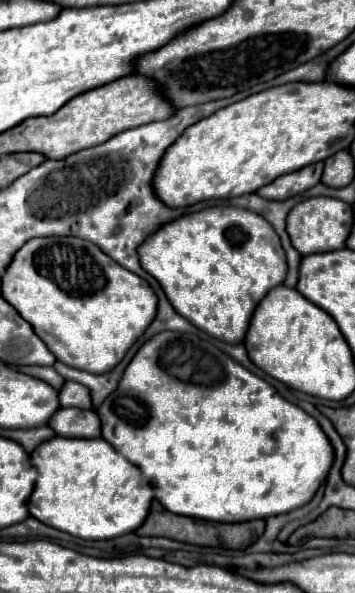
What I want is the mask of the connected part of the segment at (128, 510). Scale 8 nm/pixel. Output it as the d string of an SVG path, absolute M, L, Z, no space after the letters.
M54 436L30 454L32 466L36 468L36 484L32 490L32 496L28 498L28 512L36 520L44 522L46 526L58 528L62 532L68 532L72 536L84 538L84 540L110 540L116 536L124 536L128 532L134 532L148 516L150 502L154 498L152 486L144 480L142 472L124 460L106 440L84 440L84 438L64 438Z

